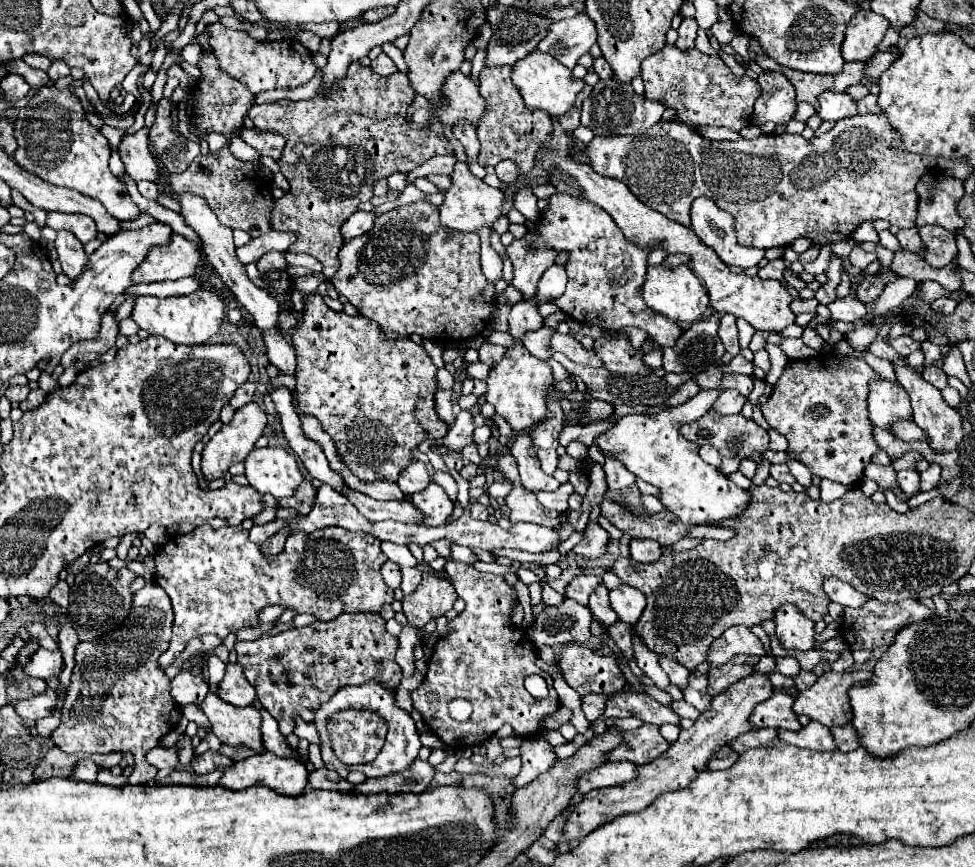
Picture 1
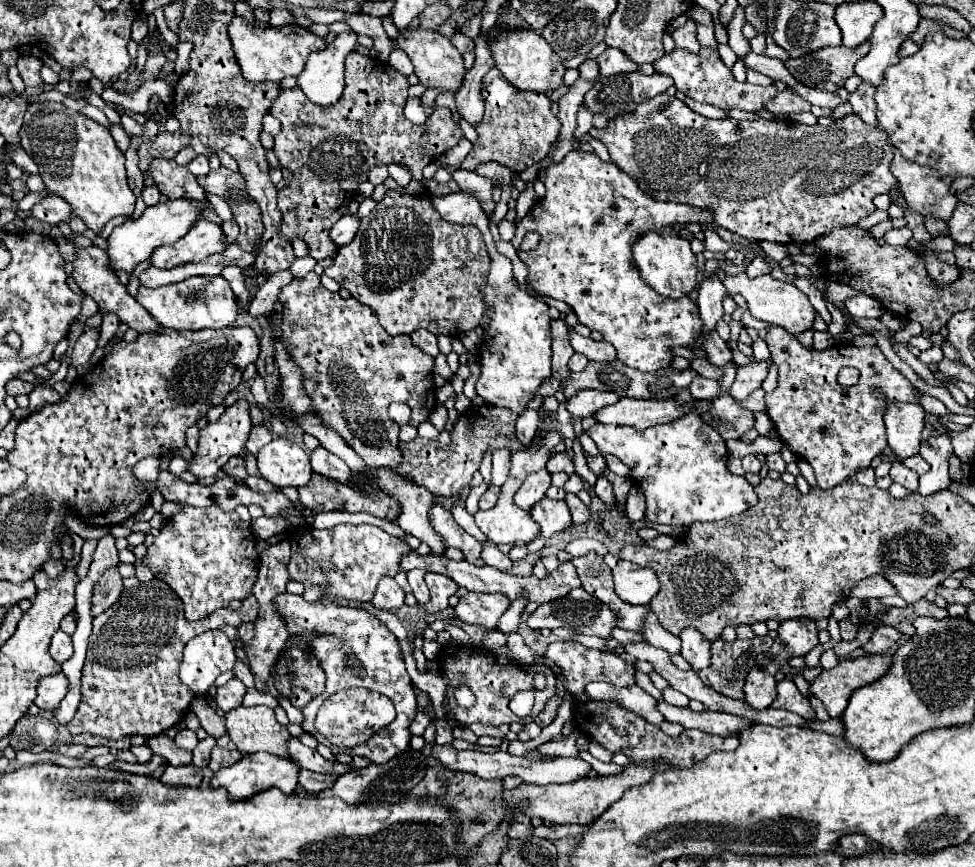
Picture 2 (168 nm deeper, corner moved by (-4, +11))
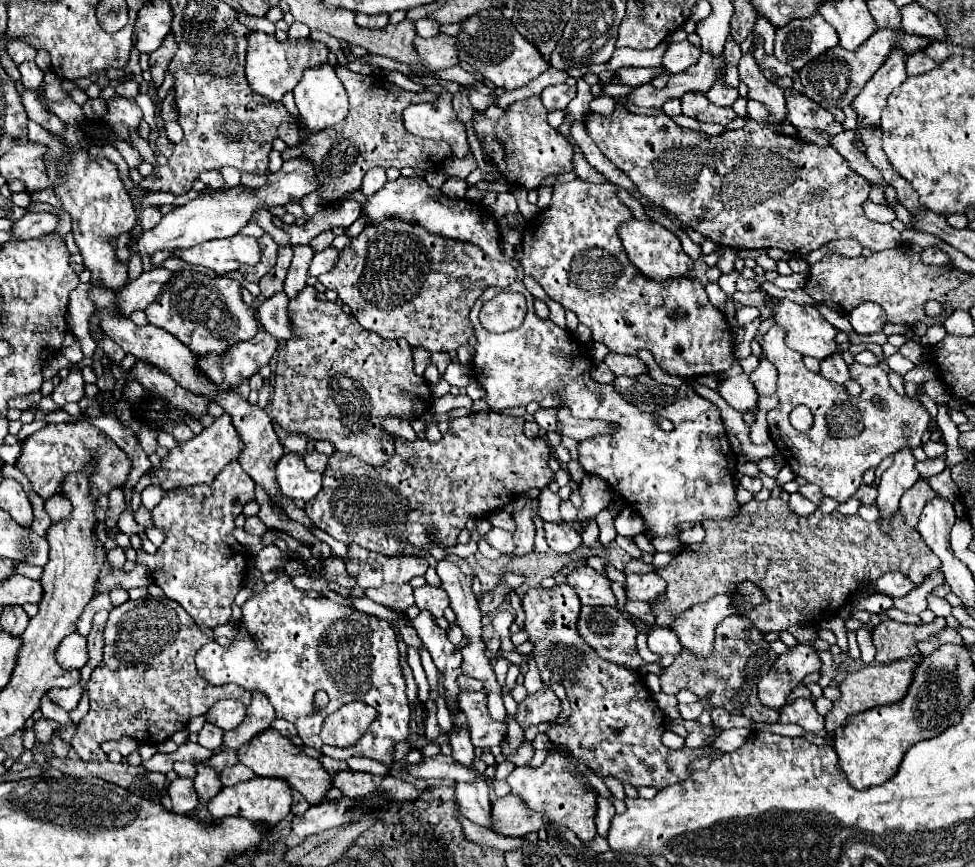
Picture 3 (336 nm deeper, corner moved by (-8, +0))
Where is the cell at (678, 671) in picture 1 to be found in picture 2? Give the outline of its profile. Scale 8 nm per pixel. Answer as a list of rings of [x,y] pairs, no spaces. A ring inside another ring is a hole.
[[[650,610],[646,612],[644,636],[646,636],[646,642],[648,642],[648,644],[658,646],[658,648],[664,648],[664,650],[670,652],[670,654],[680,654],[680,640],[678,640],[678,636],[666,632],[666,630],[662,628],[662,624],[658,624],[658,618],[652,616]]]

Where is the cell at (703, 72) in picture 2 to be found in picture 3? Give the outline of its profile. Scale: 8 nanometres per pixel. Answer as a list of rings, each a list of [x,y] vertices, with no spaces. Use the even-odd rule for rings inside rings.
[[[688,91],[682,95],[682,113],[706,123],[730,123],[736,113],[732,107],[718,107],[708,101],[708,97],[700,91]]]

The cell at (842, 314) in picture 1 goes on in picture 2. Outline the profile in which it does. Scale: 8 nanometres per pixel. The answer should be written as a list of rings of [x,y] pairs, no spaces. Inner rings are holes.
[[[858,294],[854,298],[848,298],[846,310],[854,318],[880,318],[884,314],[884,308],[878,304],[878,300],[870,298],[866,294]]]

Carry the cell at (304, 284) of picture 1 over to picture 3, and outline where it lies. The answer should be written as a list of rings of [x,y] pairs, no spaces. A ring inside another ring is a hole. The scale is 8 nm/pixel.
[[[308,245],[292,247],[292,249],[294,249],[294,259],[288,269],[288,277],[284,281],[284,291],[290,299],[294,299],[304,289],[308,281],[308,265],[310,265],[310,259],[314,257],[314,249]]]

